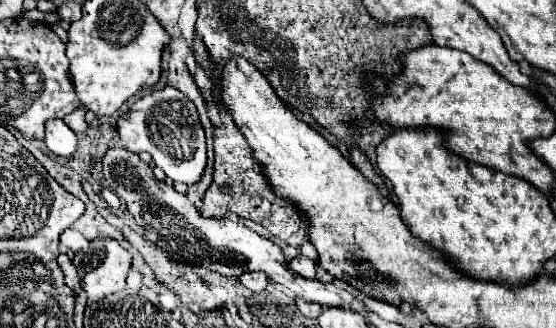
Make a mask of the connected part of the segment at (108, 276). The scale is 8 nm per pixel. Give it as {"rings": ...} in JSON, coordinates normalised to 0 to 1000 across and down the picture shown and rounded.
{"rings":[[[194,723],[165,735],[155,771],[144,765],[129,790],[140,814],[147,881],[158,893],[158,918],[180,918],[198,893],[219,887],[227,875],[234,796],[234,771],[209,729]]]}

